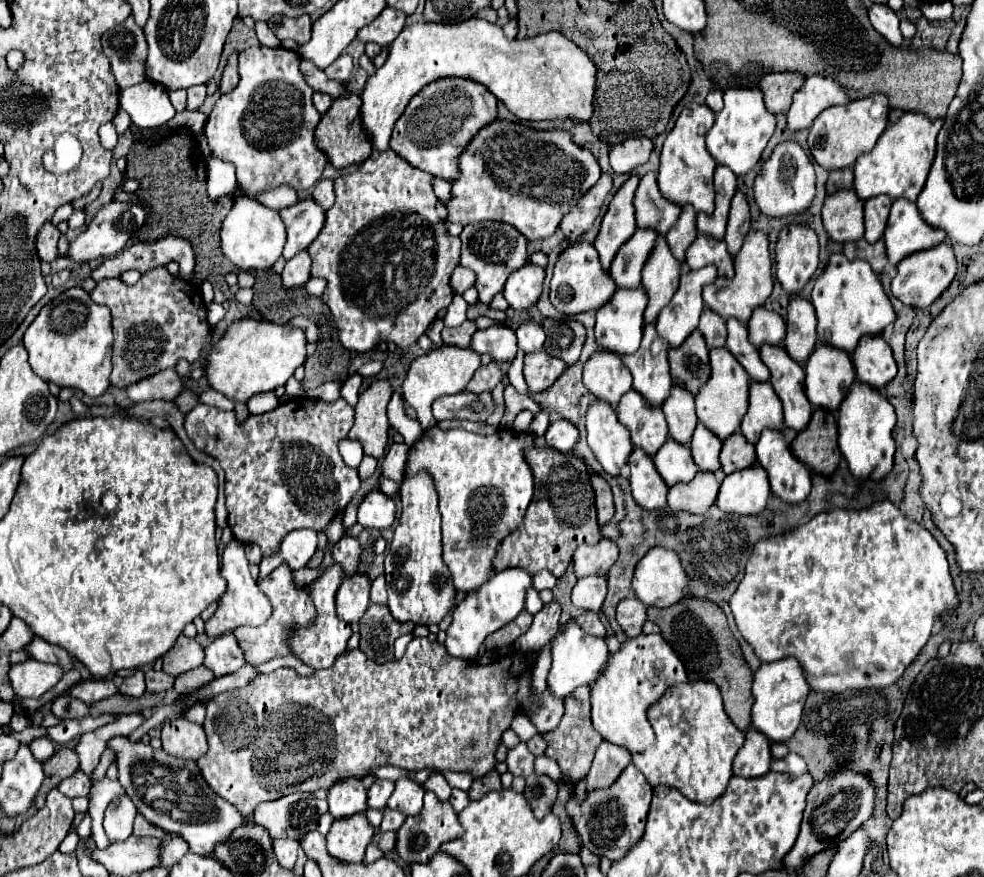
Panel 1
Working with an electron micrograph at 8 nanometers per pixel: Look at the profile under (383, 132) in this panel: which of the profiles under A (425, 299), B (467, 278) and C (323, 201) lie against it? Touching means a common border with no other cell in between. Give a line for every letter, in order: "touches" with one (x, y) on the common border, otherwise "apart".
A: touches (382, 151)
B: apart
C: apart

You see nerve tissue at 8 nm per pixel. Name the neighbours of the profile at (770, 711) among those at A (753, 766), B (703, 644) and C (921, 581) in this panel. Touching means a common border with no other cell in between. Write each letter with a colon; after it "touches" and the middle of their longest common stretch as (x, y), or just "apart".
A: touches (761, 733)
B: touches (753, 698)
C: touches (798, 662)

